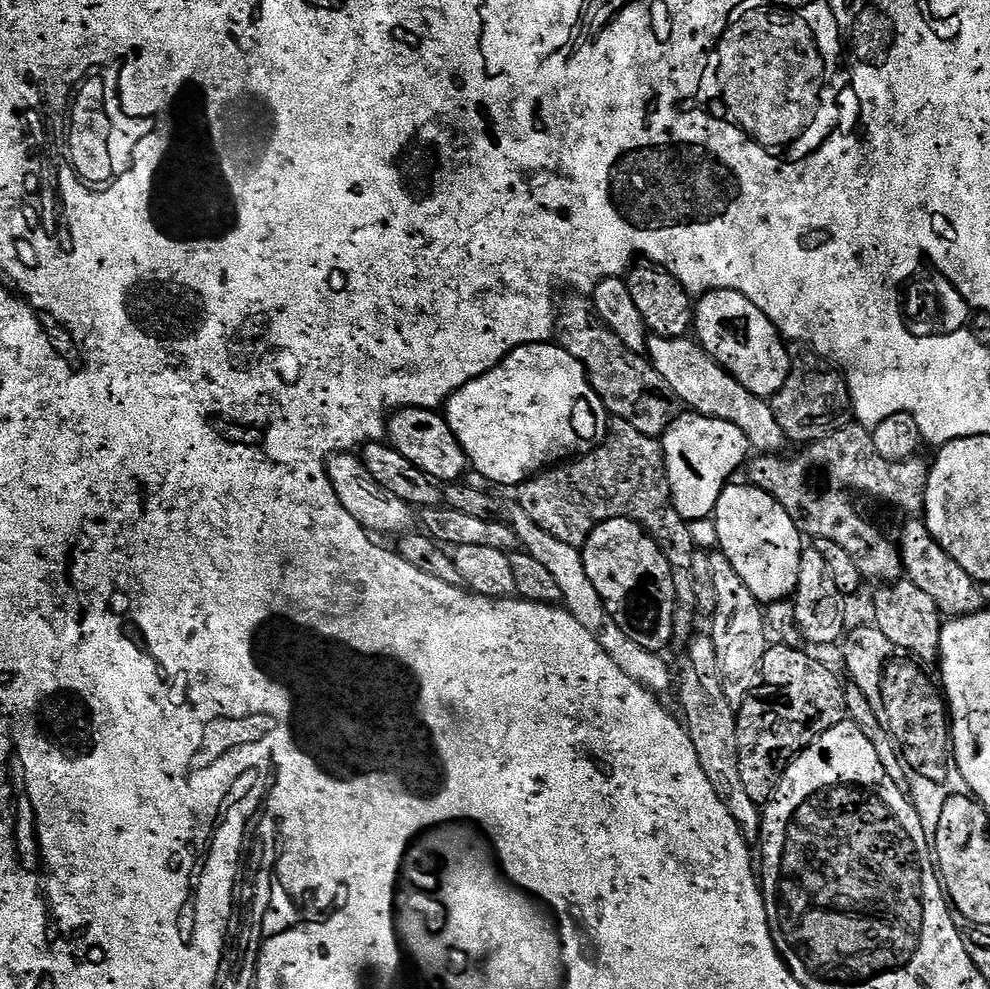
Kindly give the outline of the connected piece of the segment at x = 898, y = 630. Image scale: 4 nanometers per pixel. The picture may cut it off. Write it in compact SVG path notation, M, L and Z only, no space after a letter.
M901 578L895 582L885 583L876 592L872 608L876 611L874 626L894 642L902 646L911 656L925 665L935 665L940 659L940 639L942 638L942 613L934 599L920 590L910 579Z

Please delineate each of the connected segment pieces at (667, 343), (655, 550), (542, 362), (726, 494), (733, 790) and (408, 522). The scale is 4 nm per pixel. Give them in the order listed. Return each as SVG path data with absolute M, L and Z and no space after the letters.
M649 335L645 353L653 368L661 374L680 402L701 416L718 418L736 425L748 438L748 444L760 454L783 451L788 439L774 417L771 403L754 395L728 373L703 347L691 337L678 339Z
M614 516L596 525L582 551L586 575L594 582L594 590L598 590L598 598L602 598L610 618L614 618L638 646L663 653L663 648L673 643L676 591L670 562L666 562L659 546L633 520Z
M556 342L524 344L508 353L502 363L486 374L466 382L466 386L448 399L446 419L468 455L469 465L477 468L489 480L489 485L509 486L520 484L549 466L588 452L597 441L607 436L610 423L609 412L592 389L583 366Z
M747 482L736 483L721 488L714 513L719 551L730 558L730 566L738 570L738 578L761 605L789 599L798 586L802 534L773 496Z
M693 635L692 639L688 641L686 647L683 649L683 652L684 665L681 666L680 672L678 668L680 708L684 711L682 720L687 727L688 737L690 738L690 742L694 742L694 751L698 753L698 762L702 766L706 778L710 778L710 786L714 786L714 794L718 794L722 806L726 806L726 810L730 810L734 822L738 822L738 830L743 834L744 839L749 842L759 841L762 808L761 805L755 804L750 798L750 794L746 794L746 786L742 786L742 773L738 771L740 763L738 762L737 709L734 707L733 701L729 700L728 695L724 693L724 681L720 678L720 667L718 666L718 658L716 657L711 635Z
M355 451L335 452L328 457L326 467L330 484L334 486L334 492L338 494L338 502L346 506L346 514L350 514L350 518L354 518L354 522L358 522L369 534L396 531L396 533L403 534L413 527L412 505L402 502L402 498L397 498L395 494L390 494L390 490L384 489L370 475L370 470L366 470L366 466Z

